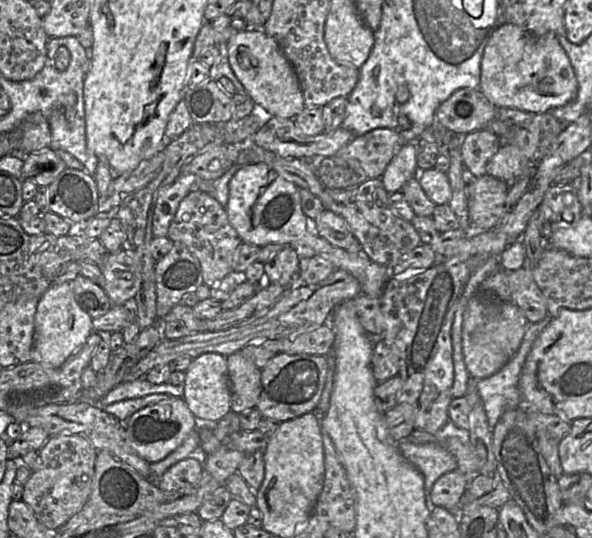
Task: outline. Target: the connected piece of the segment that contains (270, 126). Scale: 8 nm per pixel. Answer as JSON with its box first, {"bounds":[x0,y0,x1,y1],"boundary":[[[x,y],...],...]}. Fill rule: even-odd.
{"bounds":[232,116,356,159],"boundary":[[[268,116],[268,121],[253,136],[247,138],[243,143],[232,145],[236,146],[239,151],[245,148],[261,147],[276,153],[282,158],[321,159],[335,156],[341,148],[348,145],[356,137],[351,131],[342,127],[330,133],[307,136],[295,126],[293,119]]]}

